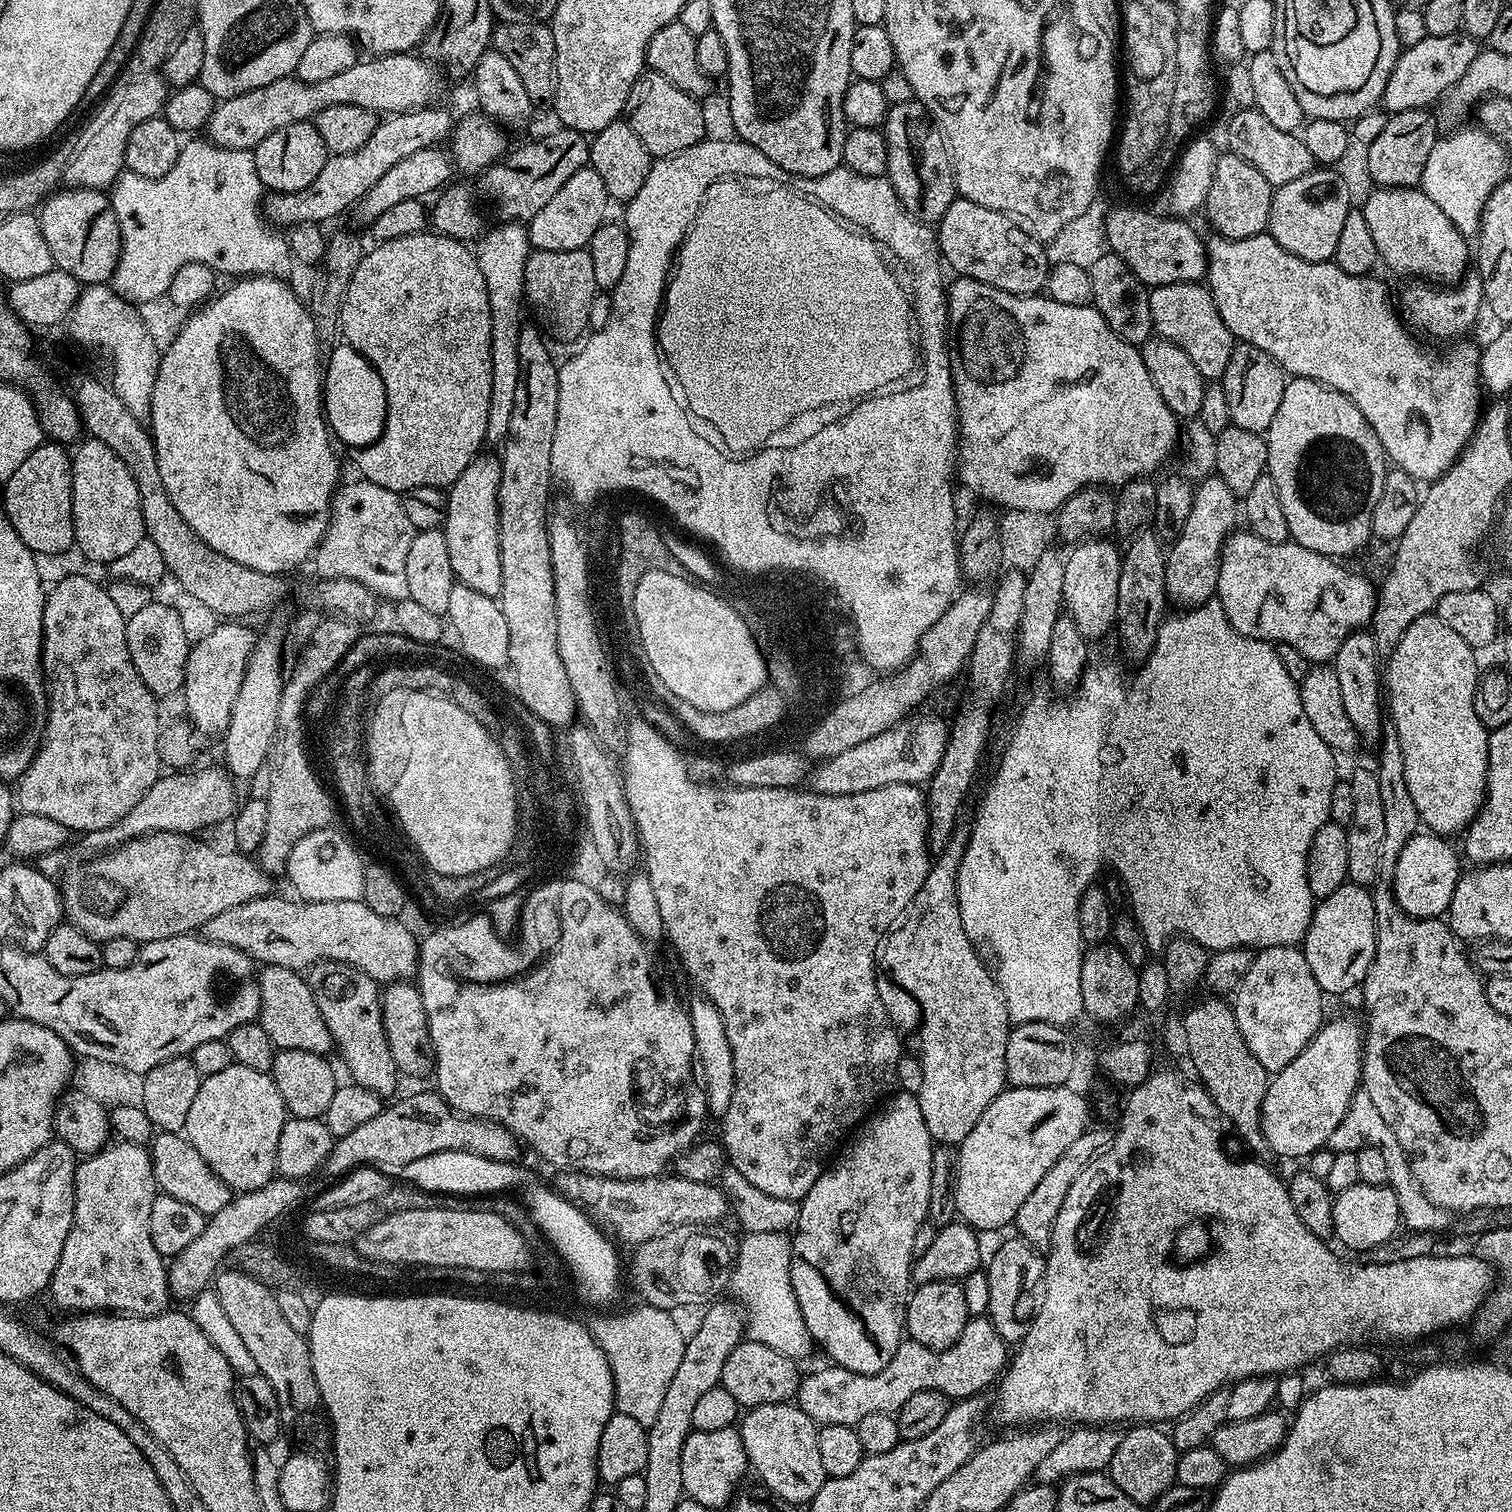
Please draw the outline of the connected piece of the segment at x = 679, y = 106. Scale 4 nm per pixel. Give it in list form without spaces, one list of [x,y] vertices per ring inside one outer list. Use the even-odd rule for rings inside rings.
[[[648,70],[636,79],[630,90],[626,119],[651,156],[672,156],[705,139],[704,112],[700,103],[697,97],[674,86],[674,82],[666,82],[666,78]]]

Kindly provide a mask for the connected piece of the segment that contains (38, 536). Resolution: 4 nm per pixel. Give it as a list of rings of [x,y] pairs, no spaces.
[[[59,442],[39,444],[30,454],[30,458],[26,458],[26,462],[22,462],[22,466],[18,466],[18,470],[14,470],[14,474],[10,474],[10,478],[3,481],[2,488],[4,488],[2,507],[6,510],[6,518],[10,518],[10,526],[18,530],[18,538],[26,542],[31,552],[35,552],[37,557],[44,558],[73,551],[76,535],[72,521],[72,458],[65,445]]]

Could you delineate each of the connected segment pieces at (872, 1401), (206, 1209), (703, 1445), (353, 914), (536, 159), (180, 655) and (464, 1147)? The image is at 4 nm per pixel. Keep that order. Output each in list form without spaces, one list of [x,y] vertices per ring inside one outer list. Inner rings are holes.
[[[976,1314],[969,1319],[968,1325],[962,1330],[962,1334],[948,1348],[939,1350],[922,1346],[917,1340],[905,1339],[897,1348],[894,1358],[885,1368],[878,1370],[876,1374],[860,1374],[854,1370],[846,1370],[839,1366],[827,1366],[820,1368],[803,1377],[800,1389],[796,1392],[795,1403],[817,1425],[837,1424],[846,1426],[856,1425],[866,1414],[878,1414],[879,1412],[899,1412],[900,1407],[910,1398],[910,1394],[918,1394],[918,1390],[934,1390],[941,1392],[949,1398],[967,1398],[983,1393],[983,1388],[988,1383],[995,1381],[1006,1368],[1006,1341],[994,1330],[994,1326],[988,1321],[987,1315]]]
[[[160,1132],[150,1145],[150,1155],[156,1186],[163,1195],[173,1196],[178,1198],[178,1202],[194,1206],[194,1210],[201,1212],[205,1218],[218,1214],[222,1206],[232,1201],[232,1189],[222,1178],[218,1178],[218,1174],[214,1174],[214,1170],[210,1170],[202,1154],[198,1154],[198,1150],[194,1150],[192,1143],[183,1135]]]
[[[735,1427],[726,1430],[692,1431],[682,1446],[682,1486],[687,1499],[698,1502],[710,1510],[727,1509],[737,1495],[736,1487],[744,1475],[749,1475],[748,1455],[739,1431]]]
[[[277,894],[259,896],[256,900],[242,902],[238,906],[230,906],[230,910],[222,910],[222,914],[214,914],[205,922],[202,935],[205,940],[213,940],[222,946],[237,948],[245,952],[253,961],[261,965],[273,964],[283,968],[305,970],[319,960],[332,960],[333,965],[347,964],[349,968],[357,968],[381,986],[397,982],[408,982],[417,975],[421,963],[421,949],[416,949],[416,940],[412,932],[399,919],[382,917],[376,914],[363,900],[354,902],[301,902],[299,899],[283,900]]]
[[[561,127],[560,132],[552,132],[525,148],[509,151],[503,162],[497,162],[479,173],[476,188],[472,184],[456,184],[445,187],[435,197],[436,205],[430,208],[430,224],[439,235],[453,236],[456,240],[472,242],[476,232],[476,192],[492,204],[492,208],[504,222],[527,222],[562,190],[567,180],[578,170],[582,170],[590,160],[590,140],[585,133],[572,128]]]
[[[149,602],[138,610],[138,614],[127,617],[126,646],[130,650],[130,658],[134,662],[134,668],[146,682],[146,686],[157,698],[172,696],[184,687],[184,671],[188,661],[190,639],[184,629],[184,620],[176,608],[168,604],[156,604]]]
[[[429,1090],[429,1092],[416,1092],[413,1096],[390,1105],[389,1108],[387,1105],[374,1118],[370,1118],[370,1122],[364,1122],[362,1126],[358,1126],[358,1130],[350,1130],[350,1134],[339,1137],[324,1163],[323,1171],[329,1172],[332,1178],[340,1178],[356,1168],[365,1166],[381,1170],[391,1170],[390,1168],[404,1170],[410,1164],[418,1162],[420,1158],[426,1158],[430,1154],[442,1154],[443,1151],[466,1151],[468,1154],[510,1163],[521,1159],[520,1148],[522,1149],[521,1141],[517,1140],[513,1132],[499,1124],[497,1120],[485,1120],[458,1112],[440,1097],[439,1092]]]

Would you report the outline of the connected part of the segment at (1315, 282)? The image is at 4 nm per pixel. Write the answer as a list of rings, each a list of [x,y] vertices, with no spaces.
[[[1219,234],[1213,237],[1206,244],[1206,287],[1233,337],[1258,346],[1258,350],[1266,350],[1289,377],[1301,376],[1325,384],[1350,398],[1362,410],[1362,418],[1370,422],[1374,434],[1378,434],[1385,457],[1417,482],[1431,482],[1445,476],[1460,459],[1480,423],[1481,349],[1472,342],[1456,342],[1449,352],[1439,356],[1428,348],[1419,348],[1417,337],[1408,336],[1409,329],[1394,307],[1393,297],[1392,300],[1388,297],[1387,286],[1375,280],[1375,275],[1351,276],[1334,262],[1306,262],[1278,246],[1270,234],[1241,240],[1226,240]]]

